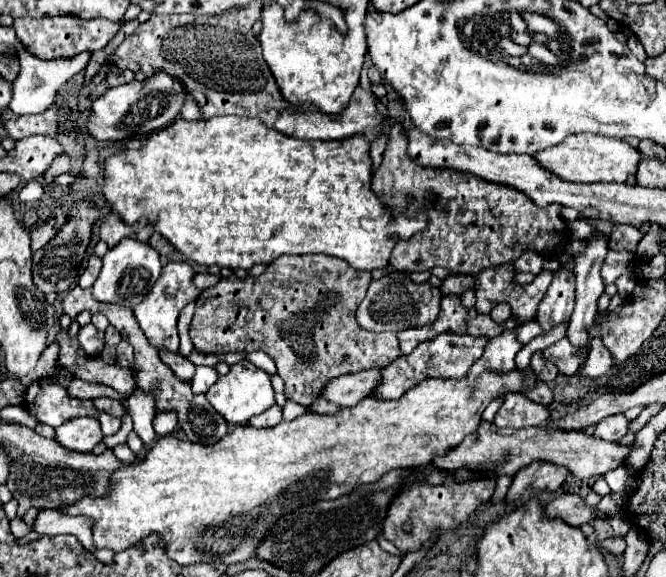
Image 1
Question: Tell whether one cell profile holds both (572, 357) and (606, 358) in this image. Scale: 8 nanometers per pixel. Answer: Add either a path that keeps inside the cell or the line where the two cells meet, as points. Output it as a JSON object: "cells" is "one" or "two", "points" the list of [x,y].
{"cells":"two","points":[[578,375],[579,370],[587,361],[587,356],[590,352],[589,345]]}

